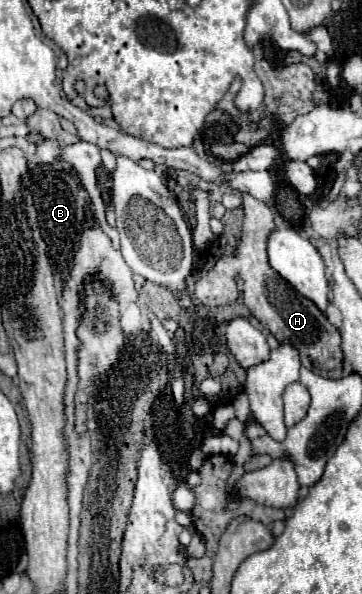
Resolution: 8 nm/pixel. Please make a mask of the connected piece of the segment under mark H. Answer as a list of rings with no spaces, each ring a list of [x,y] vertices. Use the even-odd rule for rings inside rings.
[[[242,195],[244,203],[244,227],[242,227],[242,243],[234,257],[222,257],[202,279],[196,281],[196,299],[202,305],[214,307],[214,295],[218,301],[226,303],[226,283],[234,283],[234,277],[240,275],[244,281],[244,303],[252,311],[252,315],[280,341],[290,343],[302,351],[302,361],[312,361],[312,371],[328,377],[342,379],[342,351],[340,351],[340,333],[326,315],[304,295],[294,291],[270,265],[266,255],[266,239],[270,229],[274,229],[272,211],[264,201],[258,201],[250,195]],[[216,289],[216,291],[214,291]],[[224,295],[224,297],[222,297]]]

